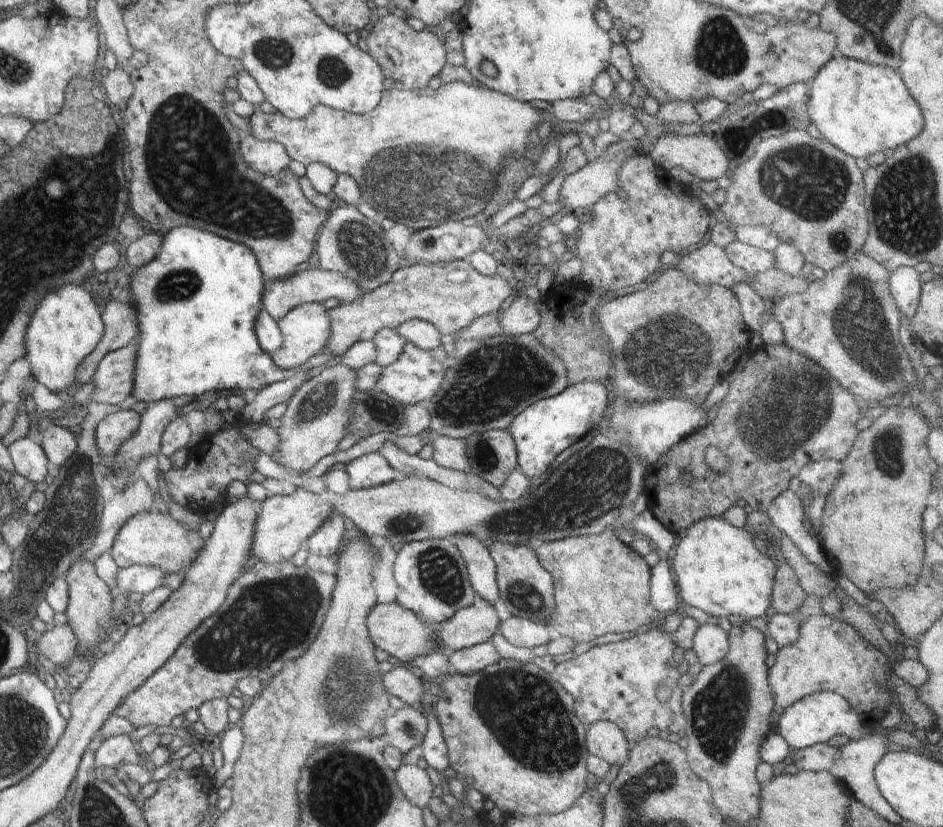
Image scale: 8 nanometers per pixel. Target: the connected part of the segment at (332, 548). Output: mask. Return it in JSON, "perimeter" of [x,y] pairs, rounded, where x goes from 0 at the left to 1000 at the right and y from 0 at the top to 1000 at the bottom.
{"perimeter":[[[358,618],[352,620],[336,640],[327,649],[329,670],[350,674],[363,660],[363,647],[366,644],[365,626]]]}

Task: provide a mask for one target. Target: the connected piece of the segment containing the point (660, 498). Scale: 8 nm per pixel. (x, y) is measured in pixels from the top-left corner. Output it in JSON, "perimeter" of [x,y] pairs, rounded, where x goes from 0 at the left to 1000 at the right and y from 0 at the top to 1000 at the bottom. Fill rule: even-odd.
{"perimeter":[[[810,416],[799,427],[794,427],[794,434],[789,443],[789,446],[782,449],[779,459],[773,464],[773,473],[767,481],[765,487],[757,490],[752,495],[752,508],[744,520],[741,520],[734,528],[727,528],[721,533],[719,538],[715,539],[708,548],[704,548],[699,556],[698,567],[690,573],[689,583],[687,579],[683,580],[683,599],[686,602],[686,614],[695,623],[695,625],[714,646],[717,646],[722,638],[730,638],[732,635],[739,632],[742,628],[749,625],[757,625],[766,628],[769,619],[780,611],[780,606],[785,602],[794,605],[799,617],[807,617],[813,619],[819,609],[819,606],[834,591],[838,590],[838,583],[844,579],[845,573],[855,563],[855,561],[874,555],[884,555],[888,557],[895,556],[900,544],[903,542],[905,534],[908,532],[909,525],[912,522],[908,516],[910,508],[915,504],[915,497],[908,489],[907,479],[899,474],[890,462],[873,444],[858,434],[856,430],[844,426],[840,420],[834,416],[827,418],[813,418]],[[752,539],[762,542],[772,551],[775,563],[768,572],[757,571],[748,557],[749,543]],[[731,574],[736,579],[727,583],[725,577]]]}

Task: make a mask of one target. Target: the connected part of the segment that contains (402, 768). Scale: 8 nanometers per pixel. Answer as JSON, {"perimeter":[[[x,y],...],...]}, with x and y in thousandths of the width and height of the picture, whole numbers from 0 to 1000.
{"perimeter":[[[432,923],[424,925],[419,932],[419,942],[429,966],[450,978],[458,965],[460,949],[452,931]]]}

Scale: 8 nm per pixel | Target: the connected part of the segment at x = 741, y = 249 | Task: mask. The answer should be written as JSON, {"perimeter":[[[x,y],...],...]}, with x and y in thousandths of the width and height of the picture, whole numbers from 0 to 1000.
{"perimeter":[[[783,289],[768,300],[772,314],[797,333],[809,331],[822,322],[822,307],[797,296],[791,297]]]}

